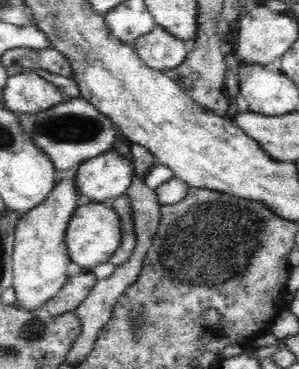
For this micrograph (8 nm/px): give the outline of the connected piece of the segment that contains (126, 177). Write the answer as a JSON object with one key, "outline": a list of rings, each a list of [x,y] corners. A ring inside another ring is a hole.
{"outline":[[[112,151],[84,160],[78,165],[74,181],[82,197],[108,203],[124,195],[134,174],[133,162]]]}

